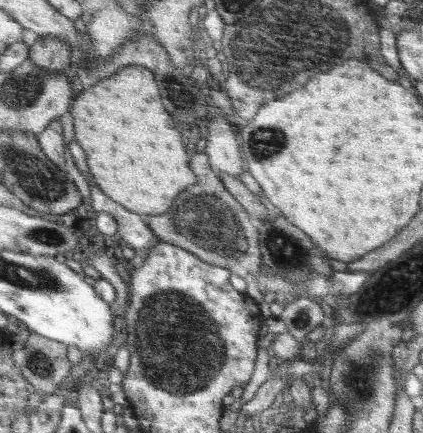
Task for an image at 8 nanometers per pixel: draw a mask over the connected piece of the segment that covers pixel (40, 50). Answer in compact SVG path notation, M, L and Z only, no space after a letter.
M44 36L29 48L28 59L42 67L45 73L56 74L70 67L71 50L62 39Z

